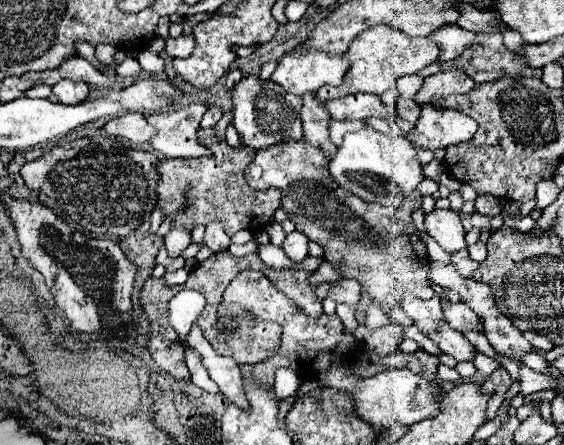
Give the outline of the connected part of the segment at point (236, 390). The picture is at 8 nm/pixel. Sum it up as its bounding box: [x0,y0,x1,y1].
[188,324,250,410]

